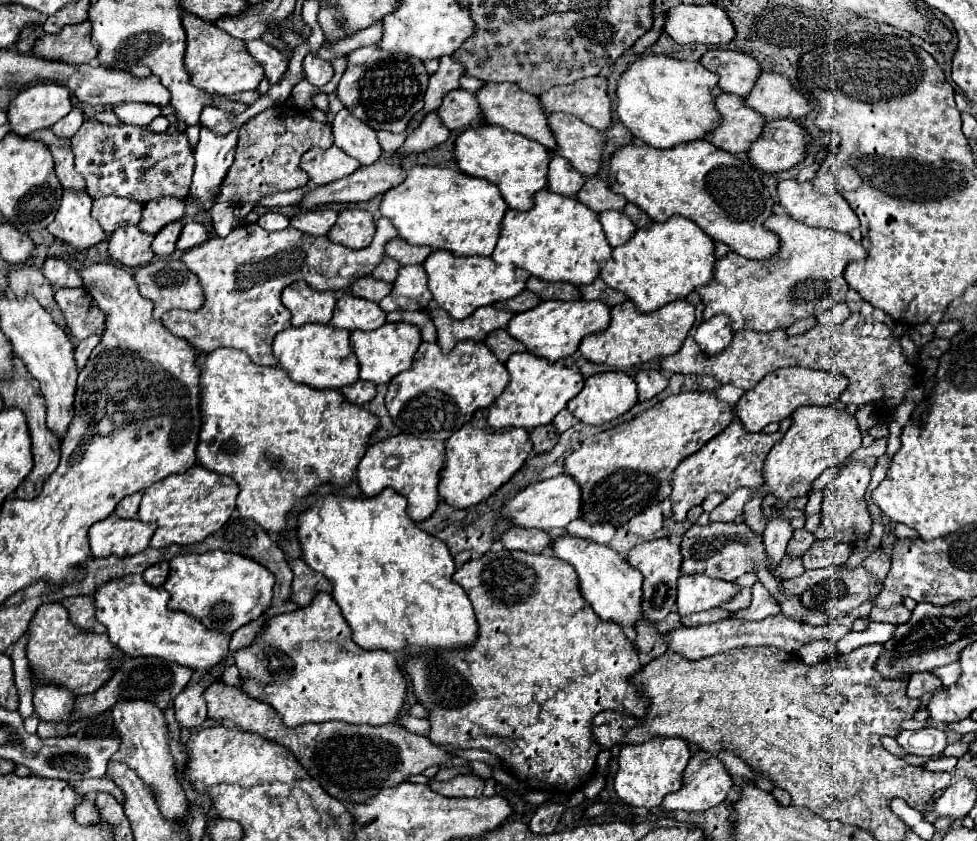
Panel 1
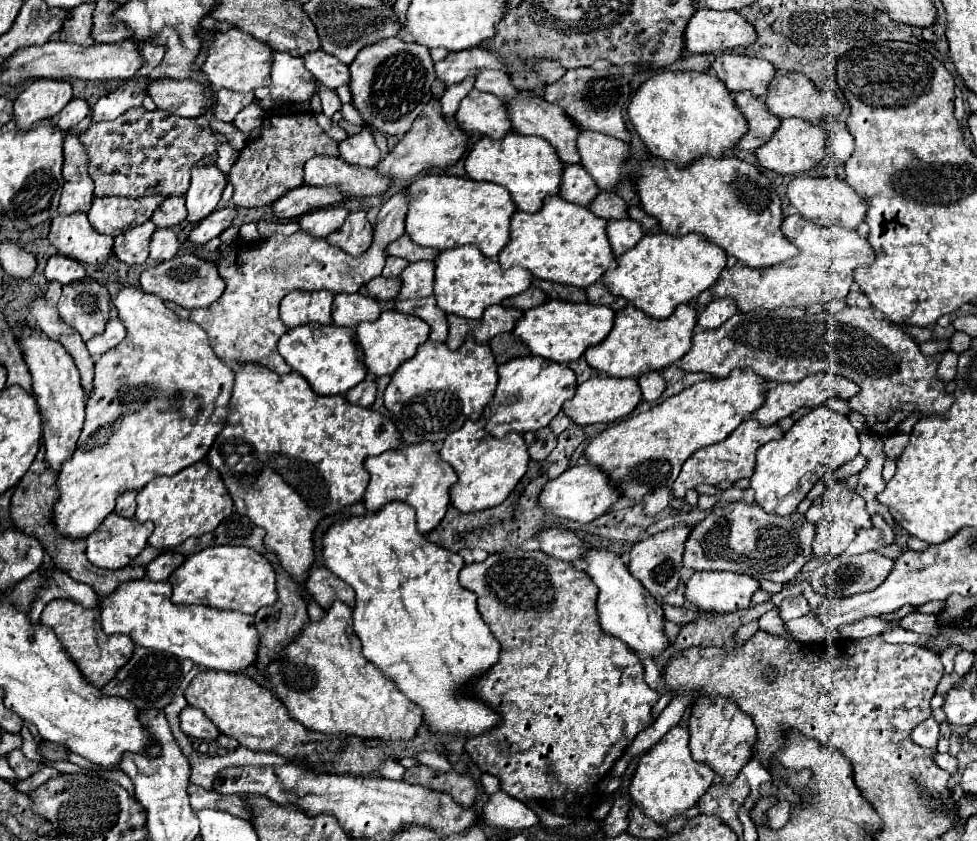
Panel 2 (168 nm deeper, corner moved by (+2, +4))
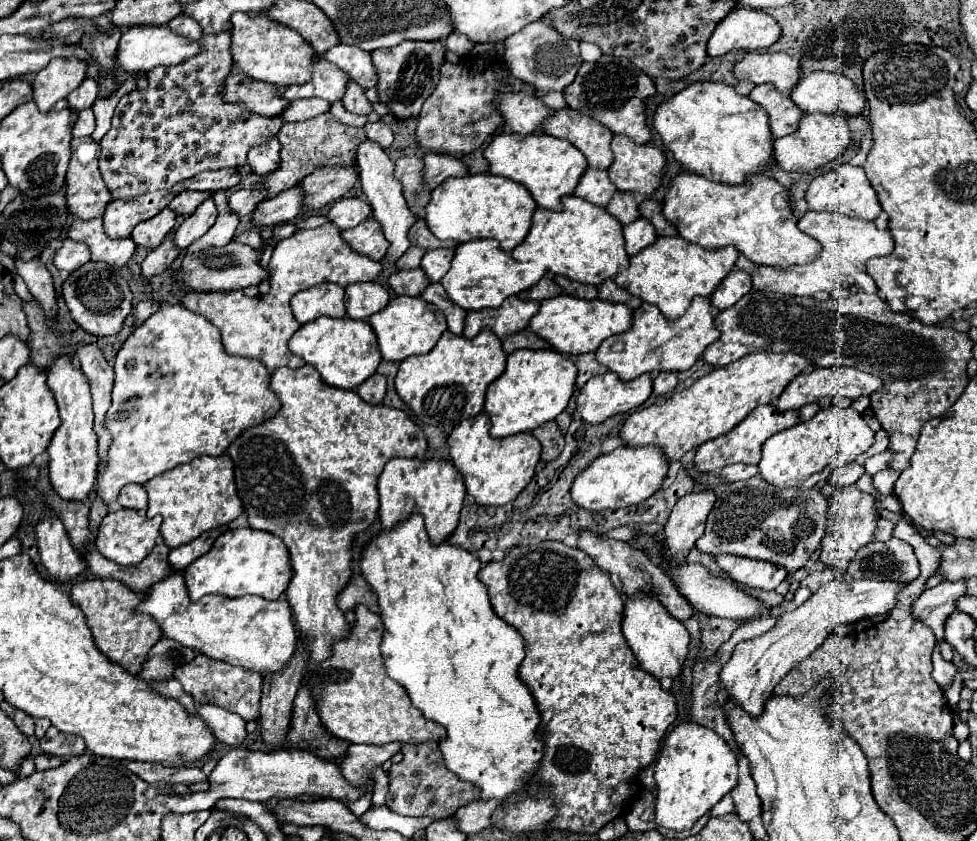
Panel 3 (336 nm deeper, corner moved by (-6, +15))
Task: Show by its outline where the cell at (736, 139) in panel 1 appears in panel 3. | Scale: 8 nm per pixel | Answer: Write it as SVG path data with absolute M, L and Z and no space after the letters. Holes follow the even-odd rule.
M756 85L750 93L750 99L768 111L772 139L794 133L798 129L798 121L806 115L800 107L794 105L790 97L778 93L774 85Z

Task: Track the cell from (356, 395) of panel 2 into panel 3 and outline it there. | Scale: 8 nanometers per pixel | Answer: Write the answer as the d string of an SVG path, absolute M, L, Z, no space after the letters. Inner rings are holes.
M374 373L372 377L368 377L360 387L358 387L358 395L366 401L366 403L382 403L384 395L386 395L386 377L380 373Z

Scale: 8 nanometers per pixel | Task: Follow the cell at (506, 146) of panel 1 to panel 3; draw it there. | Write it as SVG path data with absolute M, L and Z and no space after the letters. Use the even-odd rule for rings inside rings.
M508 133L494 135L494 139L484 151L484 157L490 163L492 175L502 175L524 185L532 193L538 207L550 211L562 209L562 197L574 193L576 185L580 183L580 177L588 169L586 157L582 157L582 153L574 145L570 145L570 141L546 133L532 133L526 137Z

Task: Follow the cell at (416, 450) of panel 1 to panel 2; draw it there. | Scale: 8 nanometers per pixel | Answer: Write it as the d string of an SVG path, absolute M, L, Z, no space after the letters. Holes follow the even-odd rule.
M430 442L402 444L396 450L386 450L378 456L368 456L364 460L364 468L370 474L370 482L364 492L366 510L374 512L374 510L380 510L386 502L406 500L416 510L418 530L422 534L436 528L436 524L444 518L450 504L448 490L458 480L454 468L450 468L450 464L446 464L440 458L440 452Z

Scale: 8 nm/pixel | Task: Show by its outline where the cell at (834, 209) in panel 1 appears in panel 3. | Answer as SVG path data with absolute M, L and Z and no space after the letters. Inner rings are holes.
M842 163L834 171L828 171L824 175L814 177L808 191L806 191L806 201L808 201L812 211L838 211L842 215L850 215L850 217L858 217L858 219L870 219L870 221L874 221L882 211L878 197L876 197L876 191L872 189L864 169L854 167L850 163Z

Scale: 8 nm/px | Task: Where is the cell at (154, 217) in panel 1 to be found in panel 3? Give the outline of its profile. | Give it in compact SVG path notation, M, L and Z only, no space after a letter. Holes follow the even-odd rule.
M182 191L180 195L176 195L172 199L172 203L168 207L174 209L178 215L192 215L196 211L196 207L202 201L206 201L208 197L212 197L212 193L208 193L208 191Z

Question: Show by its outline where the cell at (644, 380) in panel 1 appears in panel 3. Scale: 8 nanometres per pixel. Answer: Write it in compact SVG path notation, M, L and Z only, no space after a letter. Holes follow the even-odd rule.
M658 373L654 377L654 393L656 395L668 395L674 391L678 385L678 375L676 373Z

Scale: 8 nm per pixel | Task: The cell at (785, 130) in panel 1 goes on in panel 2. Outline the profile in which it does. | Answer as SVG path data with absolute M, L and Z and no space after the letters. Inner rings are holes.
M784 118L776 128L774 136L766 144L762 144L762 148L756 150L756 158L762 168L774 170L778 174L802 174L824 158L826 148L828 138L820 126L802 118Z

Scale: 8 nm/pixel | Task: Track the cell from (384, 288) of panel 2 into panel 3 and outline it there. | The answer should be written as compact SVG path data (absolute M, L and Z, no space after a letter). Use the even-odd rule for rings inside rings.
M422 269L414 271L396 271L390 277L390 287L396 295L420 295L430 285L430 279L422 273Z

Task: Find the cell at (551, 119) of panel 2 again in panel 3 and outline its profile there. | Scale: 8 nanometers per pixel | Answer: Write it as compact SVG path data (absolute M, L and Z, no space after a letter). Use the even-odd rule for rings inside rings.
M570 107L560 109L542 125L542 131L570 141L586 155L590 167L610 169L614 163L614 153L610 149L614 133L588 115L582 115Z

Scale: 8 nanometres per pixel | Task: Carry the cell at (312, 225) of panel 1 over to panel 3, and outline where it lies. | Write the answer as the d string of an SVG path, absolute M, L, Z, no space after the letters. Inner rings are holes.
M344 197L328 209L328 219L340 229L350 229L354 225L360 225L370 215L372 215L372 207L358 197L352 197L352 199Z

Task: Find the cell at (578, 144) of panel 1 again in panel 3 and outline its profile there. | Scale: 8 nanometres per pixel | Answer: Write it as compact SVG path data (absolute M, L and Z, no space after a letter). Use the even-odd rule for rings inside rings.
M616 135L612 139L614 165L608 169L612 183L618 191L652 195L664 175L666 155L662 149L646 143L636 145L630 137Z

